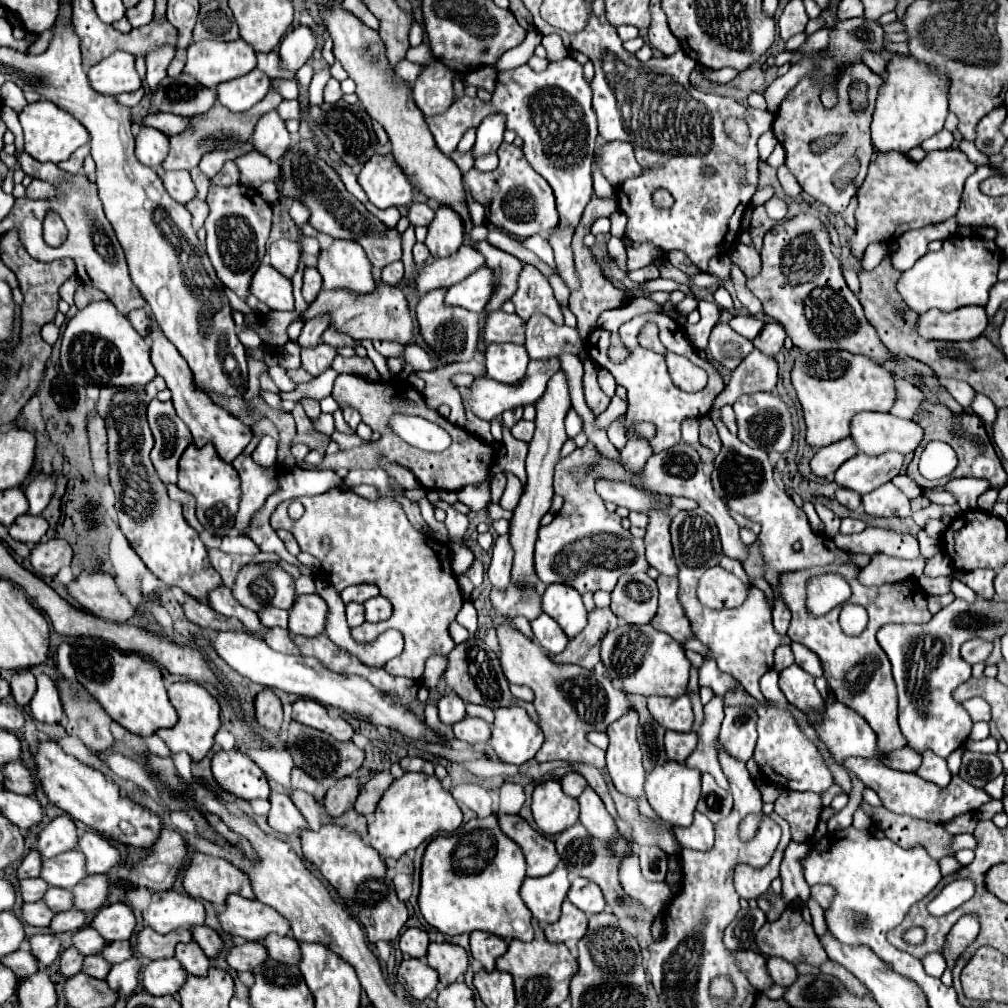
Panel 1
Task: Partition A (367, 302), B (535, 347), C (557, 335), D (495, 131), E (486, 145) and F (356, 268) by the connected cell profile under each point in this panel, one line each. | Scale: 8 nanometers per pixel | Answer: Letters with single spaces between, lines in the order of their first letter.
A
B C
D E
F

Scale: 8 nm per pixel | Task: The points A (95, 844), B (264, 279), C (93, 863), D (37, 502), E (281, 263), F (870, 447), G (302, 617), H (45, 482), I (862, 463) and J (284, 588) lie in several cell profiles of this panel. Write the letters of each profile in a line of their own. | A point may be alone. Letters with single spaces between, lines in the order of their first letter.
A C
B
D H
E
F
G
I
J

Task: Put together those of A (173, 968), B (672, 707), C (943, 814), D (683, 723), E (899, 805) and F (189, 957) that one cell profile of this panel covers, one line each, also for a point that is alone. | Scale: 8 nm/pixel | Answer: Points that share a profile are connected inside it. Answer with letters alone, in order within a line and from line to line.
A
B D
C E
F

